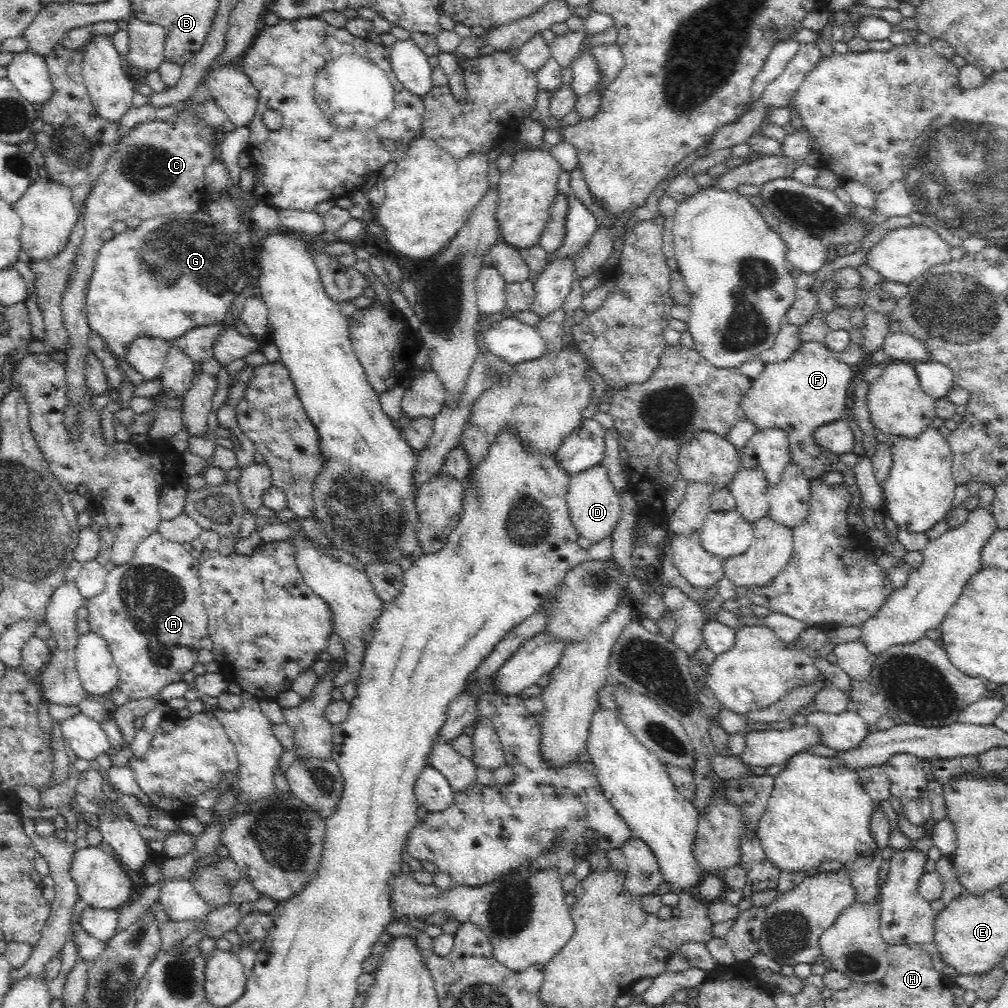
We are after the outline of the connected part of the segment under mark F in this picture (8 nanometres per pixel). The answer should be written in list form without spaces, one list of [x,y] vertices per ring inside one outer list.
[[[803,342],[788,360],[765,365],[762,374],[742,396],[740,413],[757,430],[781,428],[789,439],[790,463],[799,466],[810,480],[828,472],[843,472],[845,468],[839,456],[818,446],[812,434],[821,426],[844,419],[850,405],[854,375],[855,367],[838,359],[824,342]]]

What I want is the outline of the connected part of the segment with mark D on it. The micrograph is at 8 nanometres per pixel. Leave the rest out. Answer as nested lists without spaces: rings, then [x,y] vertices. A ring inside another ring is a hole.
[[[602,464],[570,477],[567,506],[578,535],[592,543],[610,537],[621,518],[621,498],[610,481],[609,470]]]

